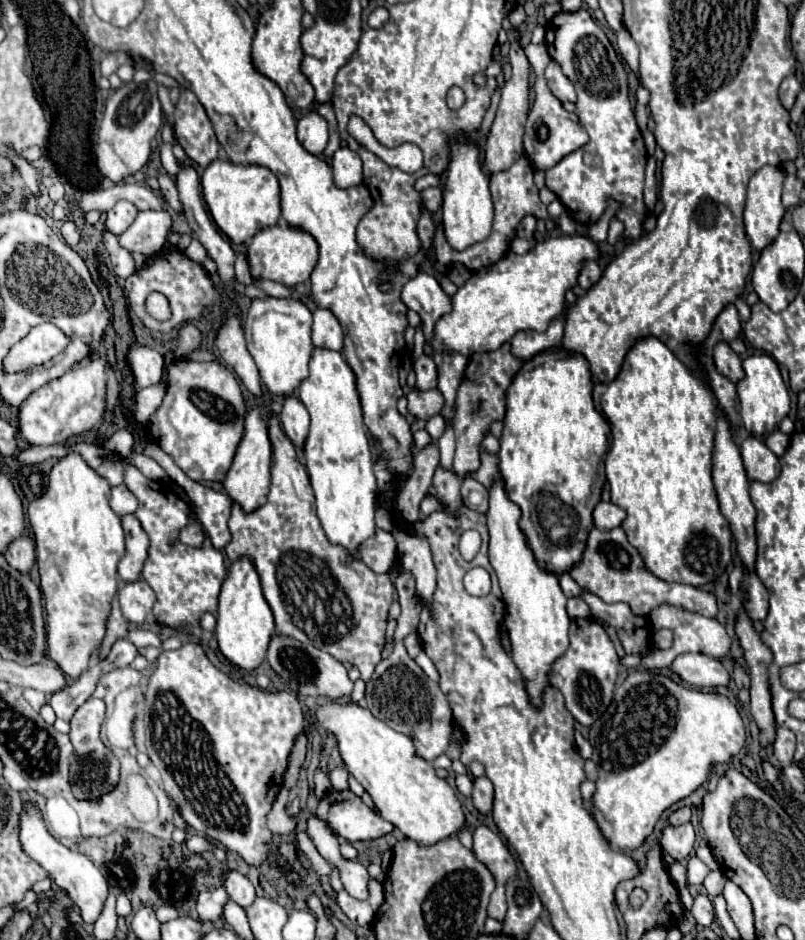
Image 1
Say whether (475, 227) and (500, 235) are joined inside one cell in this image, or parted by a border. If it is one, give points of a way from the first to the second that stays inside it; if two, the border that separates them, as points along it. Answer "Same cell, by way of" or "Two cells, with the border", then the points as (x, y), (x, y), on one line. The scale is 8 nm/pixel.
Two cells, with the border (438, 223), (442, 225), (445, 238), (453, 250), (465, 251), (467, 248), (486, 240), (491, 233), (494, 222), (494, 204), (490, 193), (490, 177)

